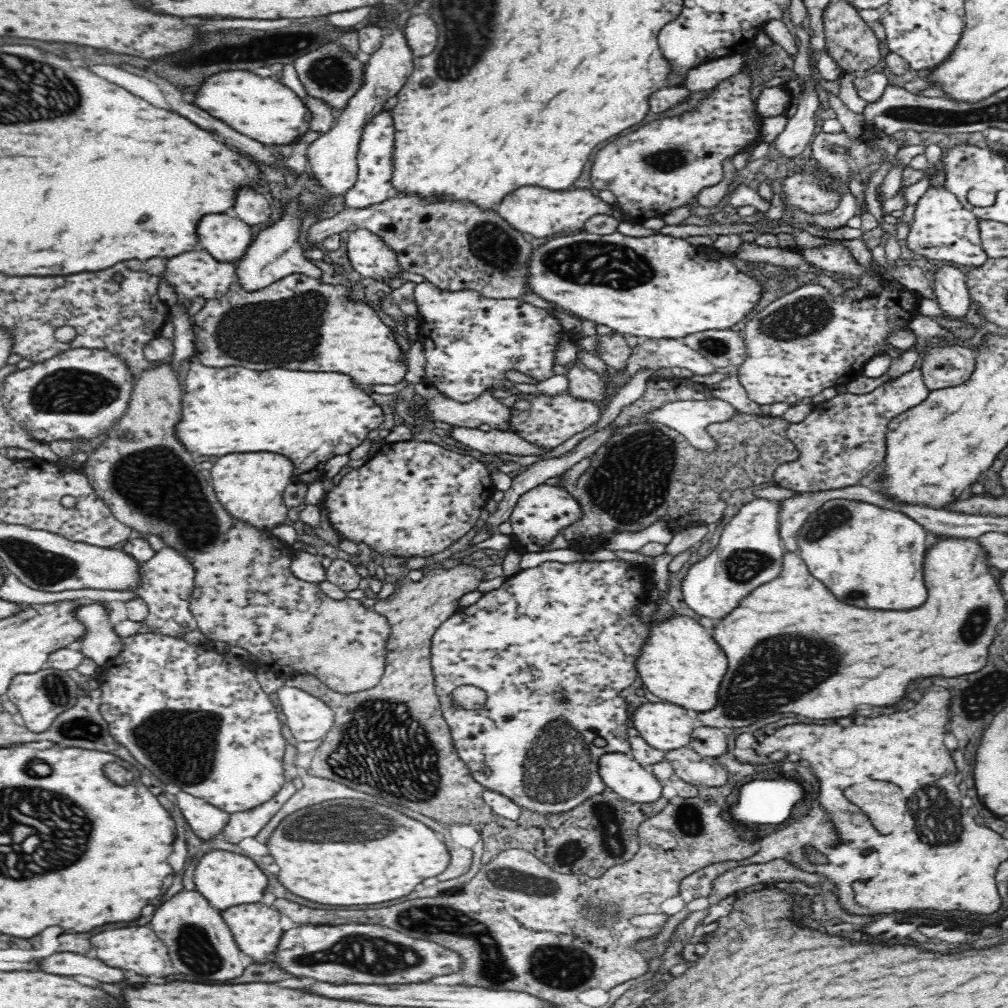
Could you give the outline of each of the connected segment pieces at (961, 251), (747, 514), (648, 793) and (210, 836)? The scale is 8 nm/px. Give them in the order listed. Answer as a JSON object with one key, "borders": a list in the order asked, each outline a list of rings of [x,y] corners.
{"borders":[[[[941,183],[940,188],[929,188],[915,206],[914,221],[906,238],[908,249],[932,263],[945,260],[973,267],[986,263],[988,257],[982,249],[979,218],[964,208]]],[[[753,498],[752,501],[743,504],[743,507],[734,515],[722,529],[718,546],[712,550],[711,554],[700,559],[690,566],[686,578],[682,582],[683,599],[690,609],[701,617],[722,620],[732,613],[738,605],[754,589],[774,580],[782,572],[783,556],[785,550],[782,546],[779,532],[779,510],[778,500],[768,500],[767,498]]],[[[630,753],[602,754],[598,760],[598,774],[608,788],[626,800],[648,803],[661,797],[660,781]]],[[[186,792],[178,794],[178,808],[188,820],[192,832],[202,843],[214,840],[229,821],[229,814],[204,799],[190,796]]]]}

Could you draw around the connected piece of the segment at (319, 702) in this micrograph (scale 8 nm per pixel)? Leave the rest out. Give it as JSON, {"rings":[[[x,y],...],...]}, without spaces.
{"rings":[[[284,687],[276,692],[279,713],[286,716],[290,732],[298,742],[324,739],[334,722],[334,711],[320,698],[302,688]]]}

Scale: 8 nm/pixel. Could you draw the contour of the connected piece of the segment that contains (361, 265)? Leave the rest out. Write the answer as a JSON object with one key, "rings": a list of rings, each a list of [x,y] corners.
{"rings":[[[367,228],[349,230],[347,255],[357,273],[389,285],[391,280],[403,271],[398,263],[398,255]]]}

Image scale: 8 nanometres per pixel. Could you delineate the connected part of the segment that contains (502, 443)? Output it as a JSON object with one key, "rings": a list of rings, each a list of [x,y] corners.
{"rings":[[[452,426],[448,428],[447,434],[457,442],[484,454],[506,452],[506,454],[518,454],[518,456],[534,456],[545,451],[510,431],[496,429],[482,431],[478,428]]]}

